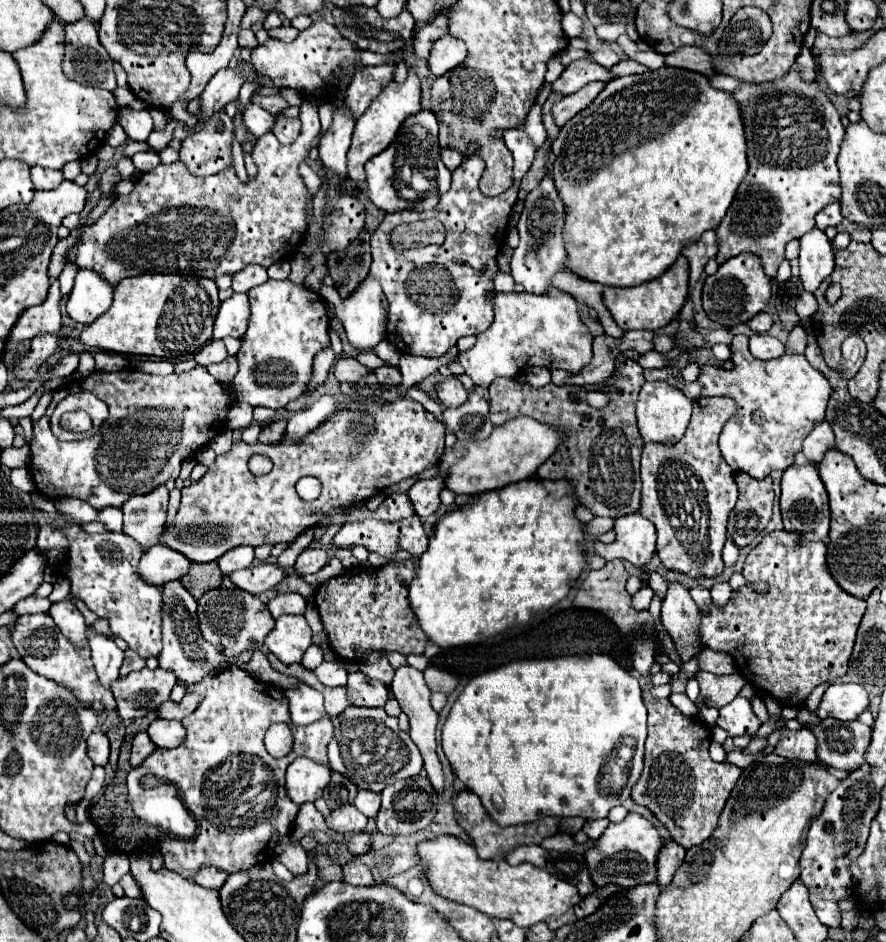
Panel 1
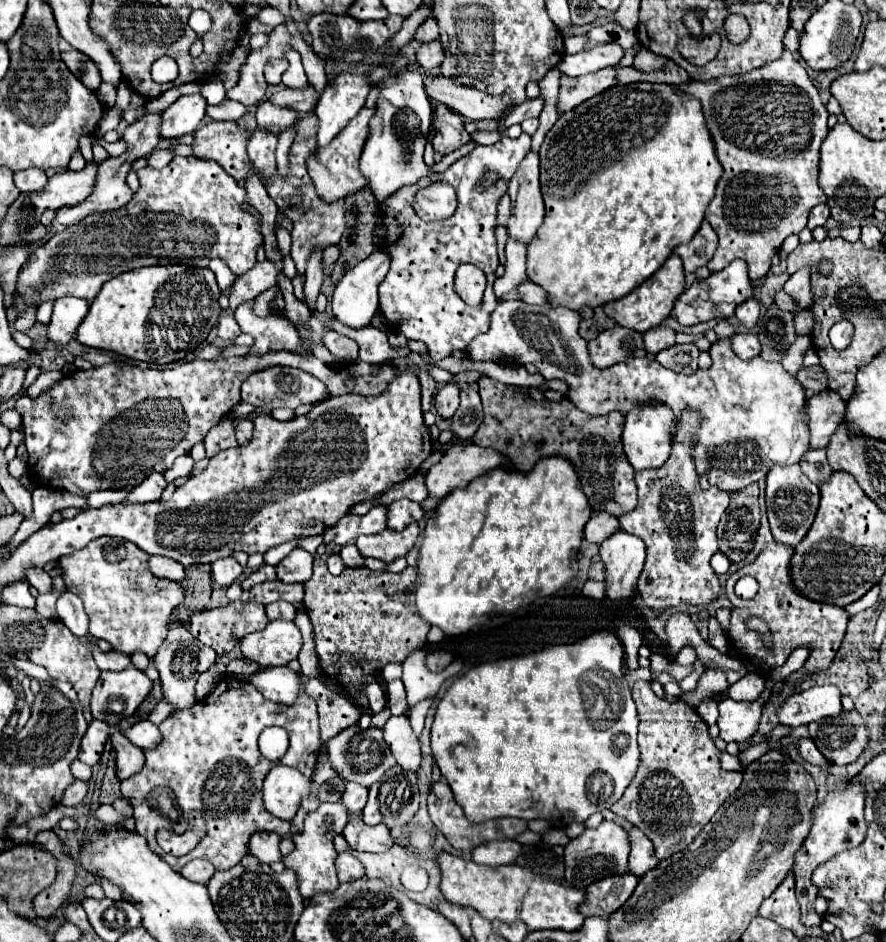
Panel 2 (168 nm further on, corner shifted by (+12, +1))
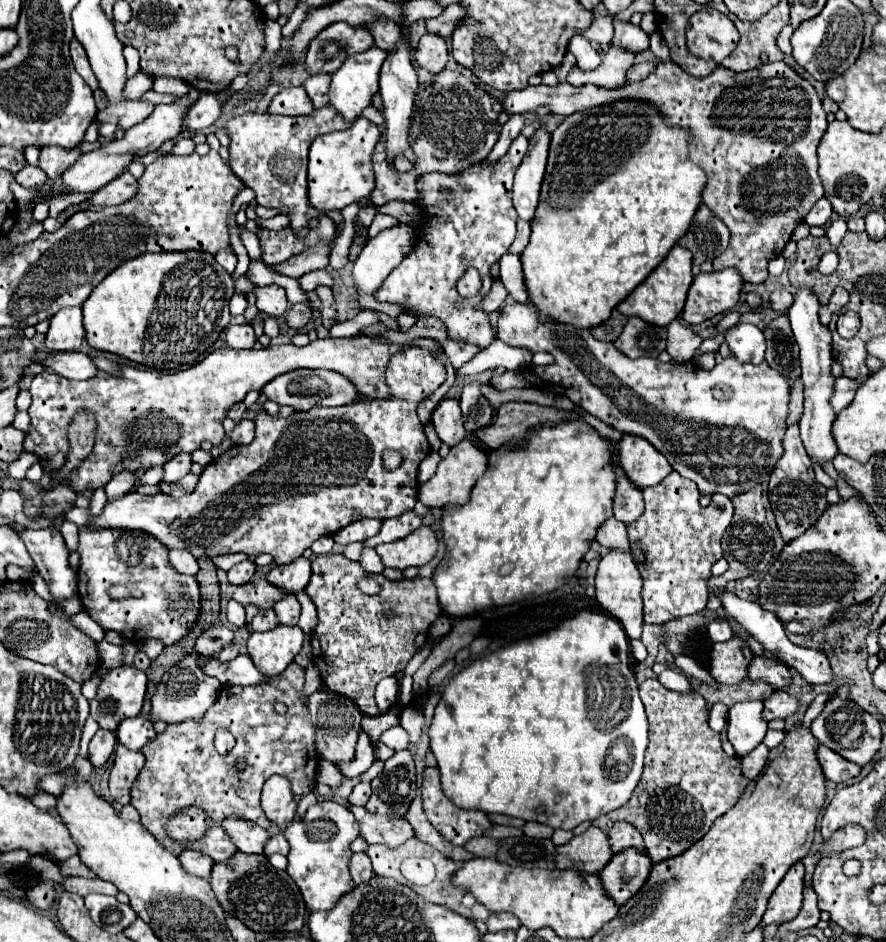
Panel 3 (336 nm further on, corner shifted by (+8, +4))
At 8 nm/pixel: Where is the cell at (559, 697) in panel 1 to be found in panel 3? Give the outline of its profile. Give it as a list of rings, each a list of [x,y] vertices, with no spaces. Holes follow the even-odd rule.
[[[590,610],[576,612],[572,618],[566,618],[560,626],[544,634],[513,641],[472,660],[462,672],[458,672],[446,684],[442,698],[436,706],[430,730],[428,730],[430,750],[438,762],[440,782],[442,782],[442,790],[446,798],[450,798],[458,808],[474,808],[486,814],[506,814],[506,816],[514,816],[522,820],[542,822],[542,824],[548,824],[552,828],[562,828],[562,830],[574,830],[582,822],[574,830],[574,834],[582,834],[590,828],[590,822],[586,820],[594,820],[610,810],[620,808],[632,796],[640,780],[642,764],[644,764],[644,750],[648,744],[648,722],[646,722],[642,700],[638,696],[638,682],[628,662],[630,662],[630,640],[624,628],[620,626],[620,622],[606,614],[590,612]]]

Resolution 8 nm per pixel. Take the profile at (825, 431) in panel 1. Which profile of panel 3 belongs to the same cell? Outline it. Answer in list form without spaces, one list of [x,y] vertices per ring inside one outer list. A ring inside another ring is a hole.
[[[842,376],[842,378],[836,380],[836,388],[834,388],[834,396],[832,396],[832,408],[834,408],[834,412],[844,410],[852,402],[852,398],[856,394],[856,388],[860,388],[860,384],[862,382],[856,382],[856,380],[846,378],[846,376]]]

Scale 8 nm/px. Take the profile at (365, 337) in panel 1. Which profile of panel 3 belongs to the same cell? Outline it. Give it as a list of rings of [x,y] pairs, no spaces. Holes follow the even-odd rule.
[[[398,224],[386,228],[378,236],[370,238],[362,254],[354,262],[352,280],[356,296],[374,294],[384,282],[384,278],[412,250],[412,240],[414,240],[414,230],[410,224]]]

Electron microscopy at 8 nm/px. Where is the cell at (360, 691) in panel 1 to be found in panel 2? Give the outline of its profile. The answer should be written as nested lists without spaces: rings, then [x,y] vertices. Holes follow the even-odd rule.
[[[368,683],[368,685],[362,689],[362,693],[364,693],[364,697],[368,699],[368,703],[370,703],[370,711],[372,711],[372,713],[380,711],[380,709],[386,705],[384,689],[382,689],[380,683]]]

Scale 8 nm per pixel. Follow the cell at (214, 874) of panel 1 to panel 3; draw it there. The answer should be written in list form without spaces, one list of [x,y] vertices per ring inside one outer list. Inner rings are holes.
[[[184,850],[180,854],[180,862],[186,872],[200,878],[210,878],[210,872],[214,866],[214,860],[210,856],[204,856],[202,852],[196,852],[196,850]]]

